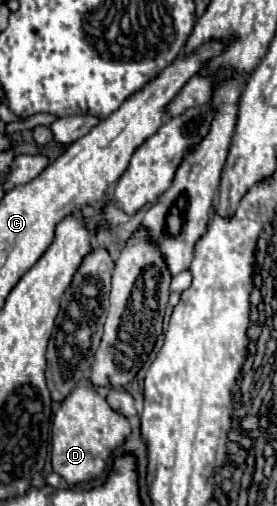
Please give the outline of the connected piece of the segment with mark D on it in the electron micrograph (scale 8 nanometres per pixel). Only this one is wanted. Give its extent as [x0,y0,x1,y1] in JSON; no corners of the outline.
[52,385,130,485]

